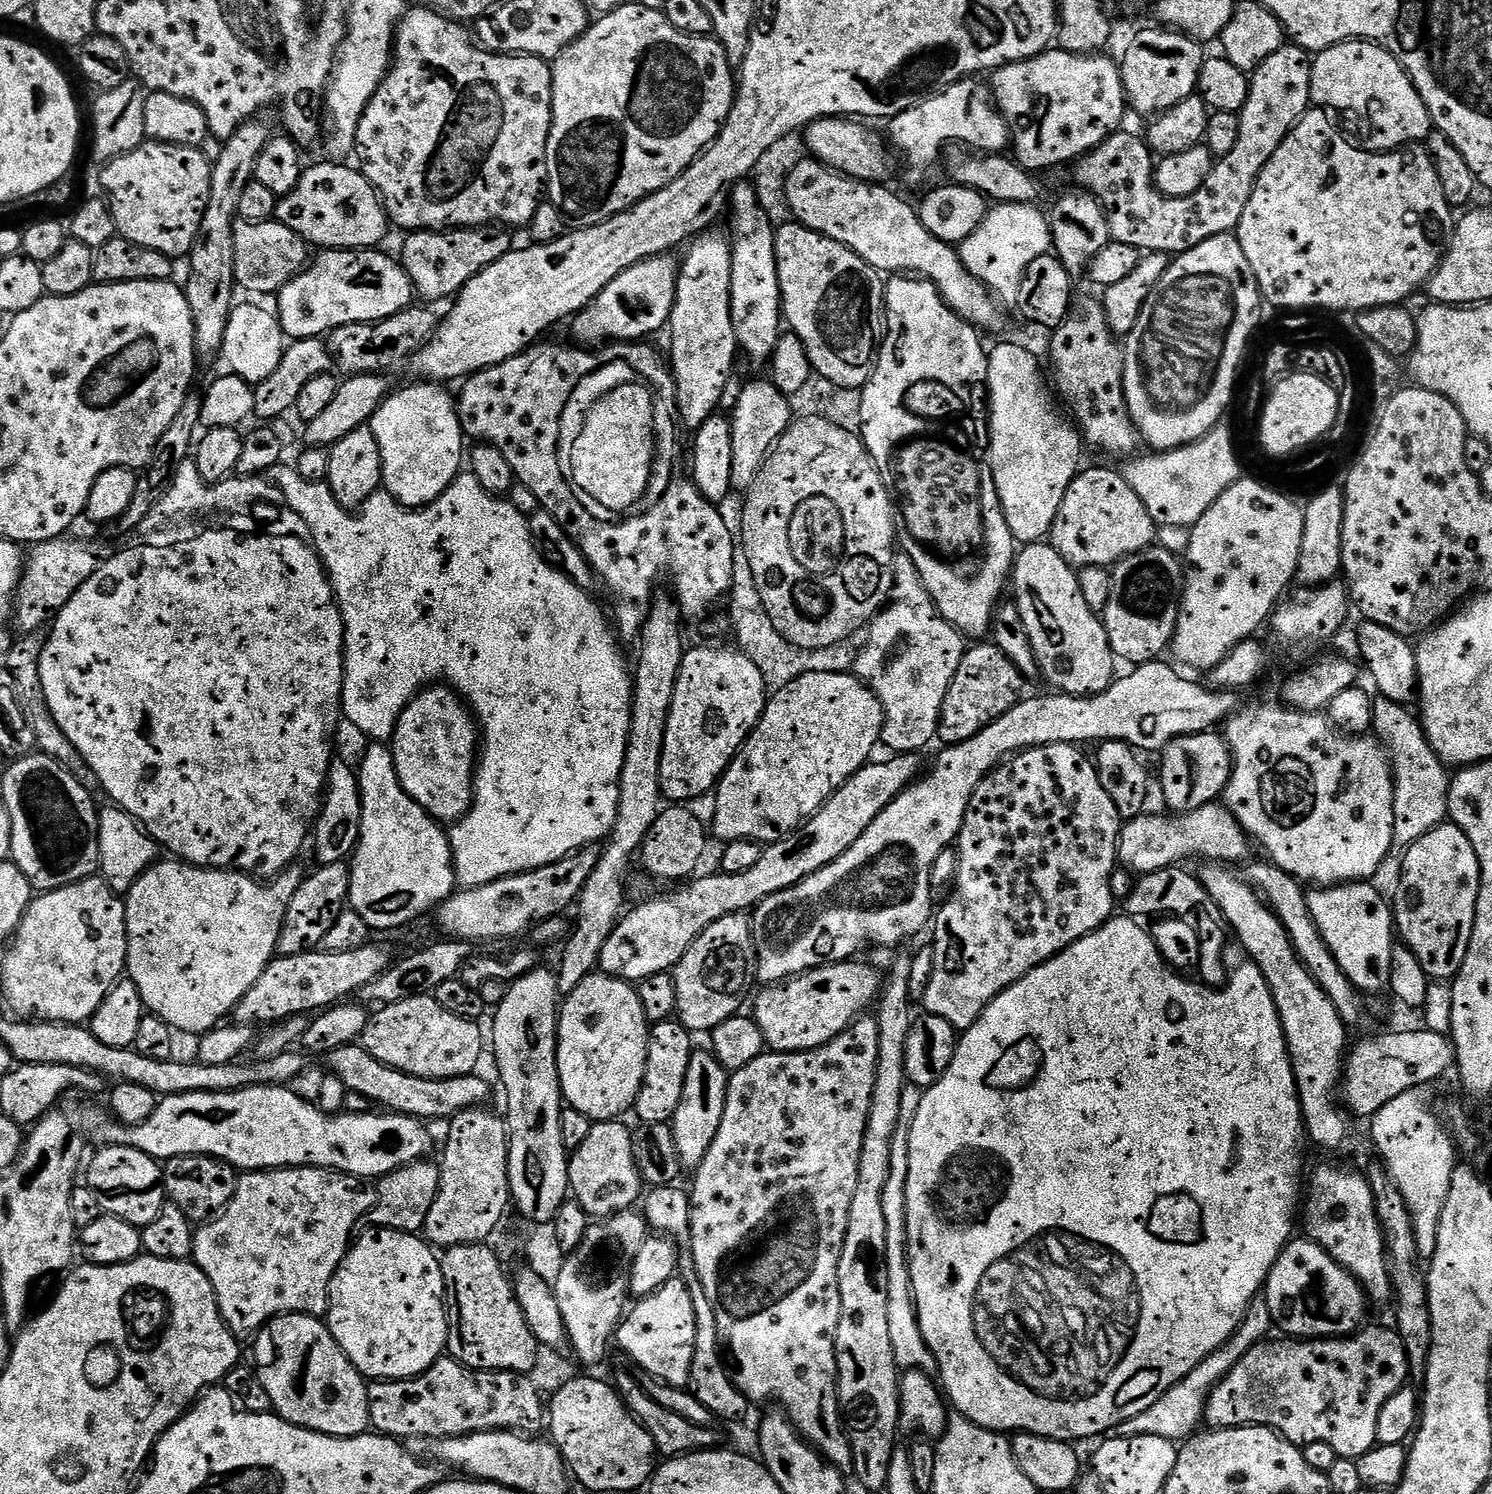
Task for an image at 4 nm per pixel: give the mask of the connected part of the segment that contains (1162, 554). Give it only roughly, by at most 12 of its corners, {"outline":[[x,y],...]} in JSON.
{"outline":[[1153,546],[1111,569],[1113,657],[1169,651],[1185,565]]}

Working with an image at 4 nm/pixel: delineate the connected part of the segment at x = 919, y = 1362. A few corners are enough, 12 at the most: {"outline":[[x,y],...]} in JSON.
{"outline":[[905,1083],[886,1217],[886,1310],[900,1370],[932,1370],[912,1297],[906,1234],[908,1130],[921,1089]]}

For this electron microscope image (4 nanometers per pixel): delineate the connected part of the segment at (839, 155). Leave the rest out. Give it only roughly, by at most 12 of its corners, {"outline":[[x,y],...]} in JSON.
{"outline":[[826,116],[806,129],[825,168],[884,184],[893,153],[856,118]]}

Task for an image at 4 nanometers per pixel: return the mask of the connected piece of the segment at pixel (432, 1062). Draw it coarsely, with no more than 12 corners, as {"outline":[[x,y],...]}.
{"outline":[[435,995],[386,1004],[362,1047],[418,1078],[470,1076],[486,1052],[475,1020]]}

